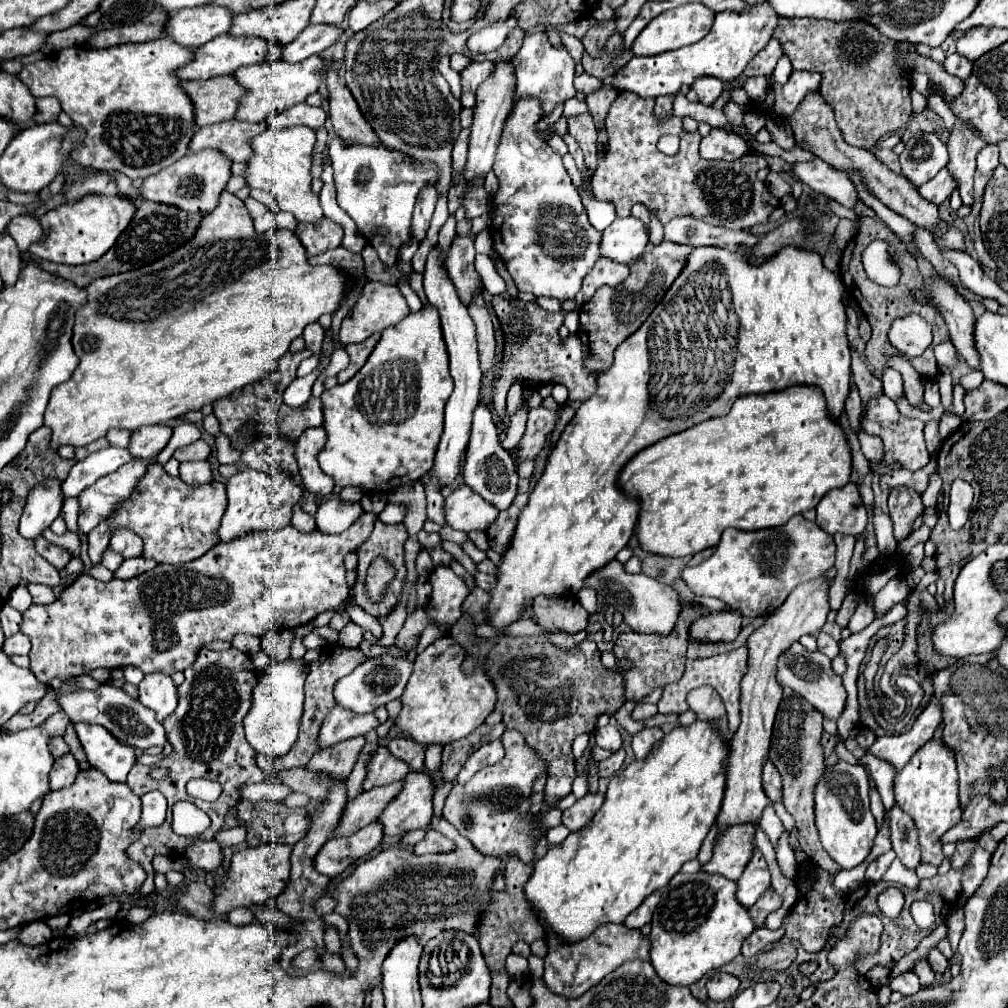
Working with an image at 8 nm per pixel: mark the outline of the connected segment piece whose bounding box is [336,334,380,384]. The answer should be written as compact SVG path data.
M374 334L374 336L366 338L366 340L360 342L360 344L348 344L348 346L346 346L346 352L348 352L348 356L350 356L350 364L348 364L346 370L342 370L342 372L336 376L336 378L338 378L338 384L348 382L348 380L364 366L364 362L368 360L372 348L376 346L378 338L380 338L380 334Z

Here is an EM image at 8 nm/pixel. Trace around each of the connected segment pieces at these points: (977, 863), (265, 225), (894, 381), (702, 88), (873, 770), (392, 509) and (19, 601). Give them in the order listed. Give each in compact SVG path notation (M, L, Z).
M974 850L970 862L968 862L968 868L964 870L964 880L962 880L962 900L960 904L964 904L966 898L970 898L978 886L982 884L986 872L988 872L988 866L990 866L990 860L988 860L988 852L986 850Z
M246 198L244 200L252 220L254 220L254 228L256 232L266 232L266 230L276 230L276 224L274 224L274 214L260 202L256 202L254 198Z
M886 368L882 372L882 384L884 384L884 394L890 396L890 400L898 402L904 398L904 384L902 384L902 376L892 370L892 368Z
M700 76L694 84L692 90L698 94L700 102L710 106L720 94L722 94L722 82L714 80L714 76Z
M864 756L860 762L866 764L870 776L876 780L876 788L882 796L885 813L887 813L894 806L894 788L892 788L892 780L896 776L894 766L884 764L884 760L876 760L876 756Z
M386 504L386 508L378 514L378 518L386 524L400 524L404 520L404 506L400 504Z
M18 586L18 588L16 588L14 592L12 592L12 596L10 596L10 600L8 600L8 604L10 604L12 608L16 608L16 610L20 610L20 612L24 612L24 608L32 604L32 596L30 596L30 592L28 592L26 588L22 588L22 586Z

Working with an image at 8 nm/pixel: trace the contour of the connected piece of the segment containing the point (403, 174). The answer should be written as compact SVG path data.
M338 138L330 142L328 154L334 168L340 208L356 222L356 228L376 248L380 260L386 266L392 266L397 261L400 246L410 238L412 210L422 184L436 184L438 180L434 164L412 168L396 150L388 150L384 146L346 146Z

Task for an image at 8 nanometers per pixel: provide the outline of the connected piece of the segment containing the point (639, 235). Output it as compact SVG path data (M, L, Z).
M624 216L624 218L616 218L602 232L600 254L614 262L630 264L644 252L648 242L650 242L648 226L640 218Z

